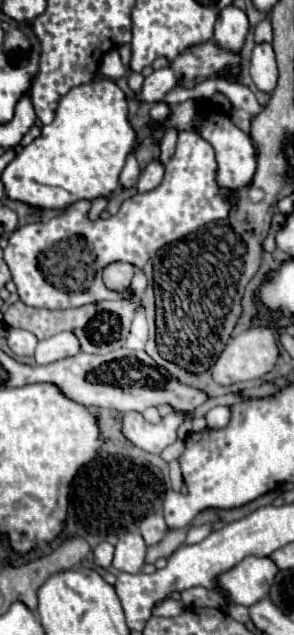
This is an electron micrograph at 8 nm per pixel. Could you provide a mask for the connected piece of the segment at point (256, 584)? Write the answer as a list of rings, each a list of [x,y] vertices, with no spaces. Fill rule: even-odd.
[[[246,557],[240,565],[220,575],[220,587],[230,591],[230,599],[240,605],[254,605],[264,599],[278,573],[270,557]]]

